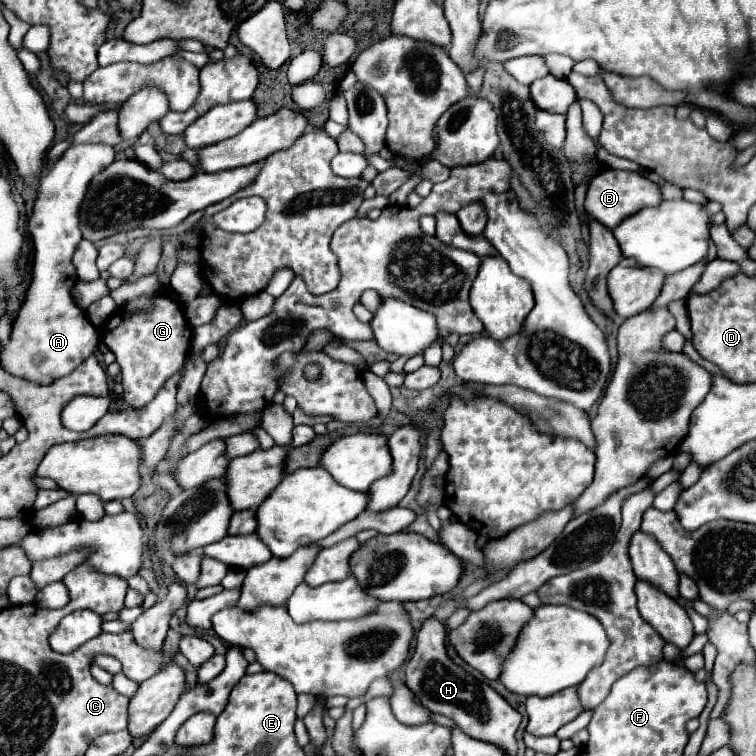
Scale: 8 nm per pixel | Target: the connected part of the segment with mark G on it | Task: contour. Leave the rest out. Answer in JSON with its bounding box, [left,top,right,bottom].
[102,296,192,408]

